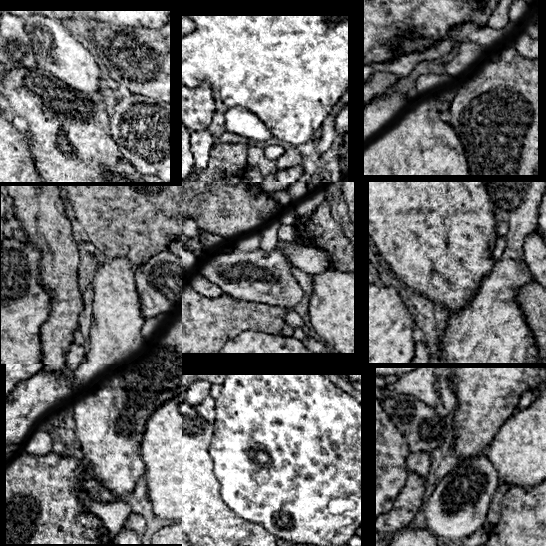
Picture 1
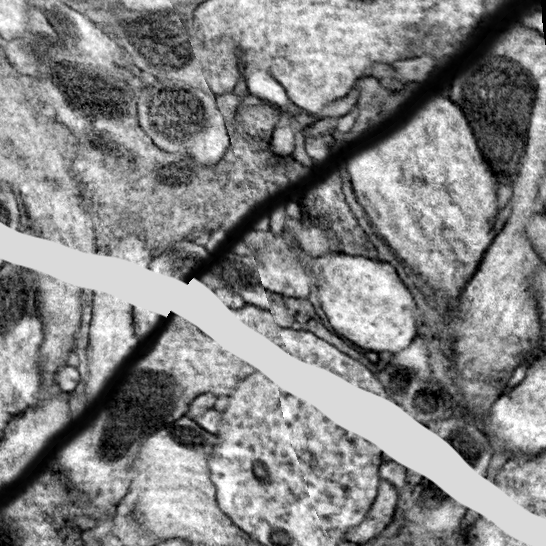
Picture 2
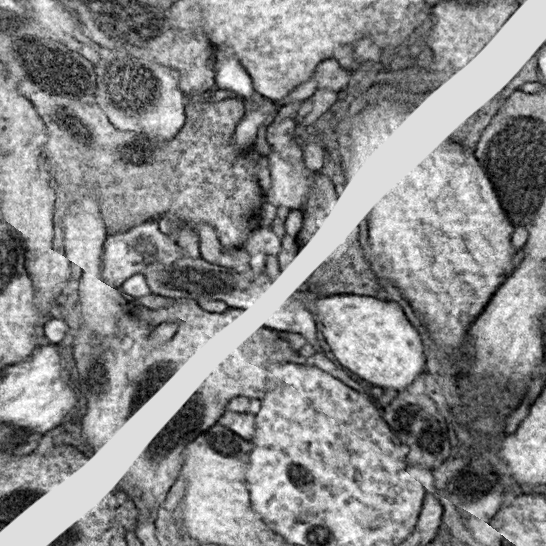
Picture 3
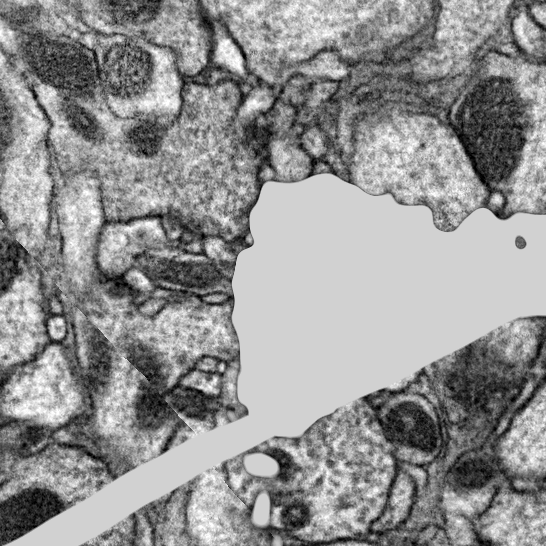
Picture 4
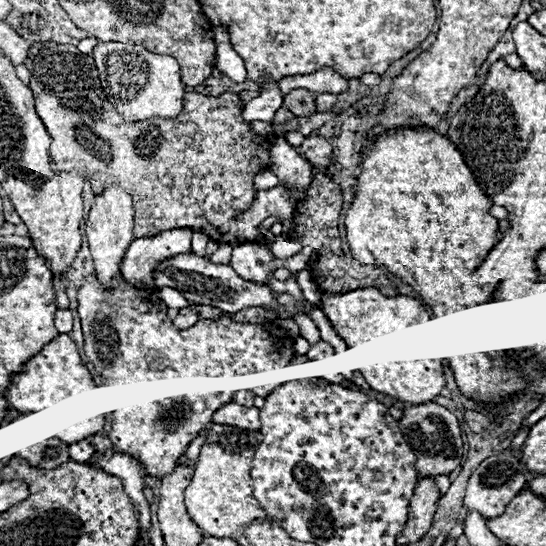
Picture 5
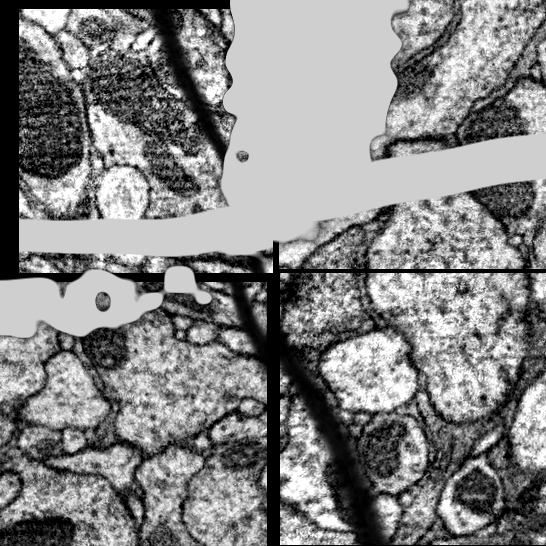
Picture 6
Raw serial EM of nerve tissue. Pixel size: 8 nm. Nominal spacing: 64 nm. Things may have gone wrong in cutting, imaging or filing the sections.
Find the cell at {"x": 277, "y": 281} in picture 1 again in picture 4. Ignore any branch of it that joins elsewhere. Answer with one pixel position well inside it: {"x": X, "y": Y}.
{"x": 187, "y": 273}

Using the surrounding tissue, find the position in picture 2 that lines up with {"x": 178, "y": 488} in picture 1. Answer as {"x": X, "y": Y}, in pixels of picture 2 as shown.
{"x": 163, "y": 508}

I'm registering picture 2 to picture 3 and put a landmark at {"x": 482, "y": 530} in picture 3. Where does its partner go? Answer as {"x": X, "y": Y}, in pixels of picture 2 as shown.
{"x": 440, "y": 511}

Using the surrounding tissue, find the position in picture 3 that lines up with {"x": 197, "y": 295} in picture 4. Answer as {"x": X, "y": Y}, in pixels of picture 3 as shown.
{"x": 196, "y": 303}

